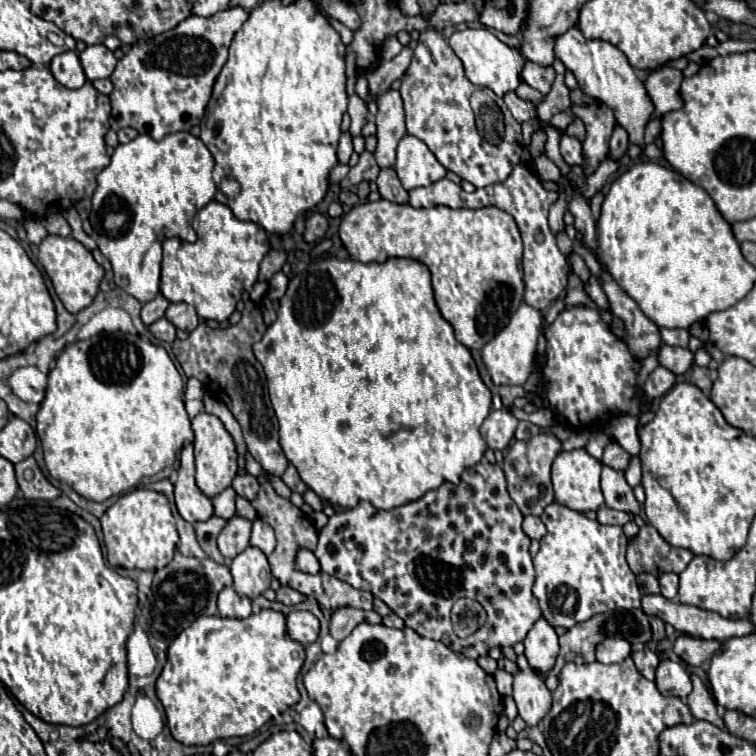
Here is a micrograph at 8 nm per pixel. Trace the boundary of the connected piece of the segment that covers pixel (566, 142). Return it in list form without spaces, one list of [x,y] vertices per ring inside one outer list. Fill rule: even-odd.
[[[564,135],[560,141],[560,153],[562,159],[568,165],[584,165],[584,153],[582,153],[582,143],[576,137]]]

